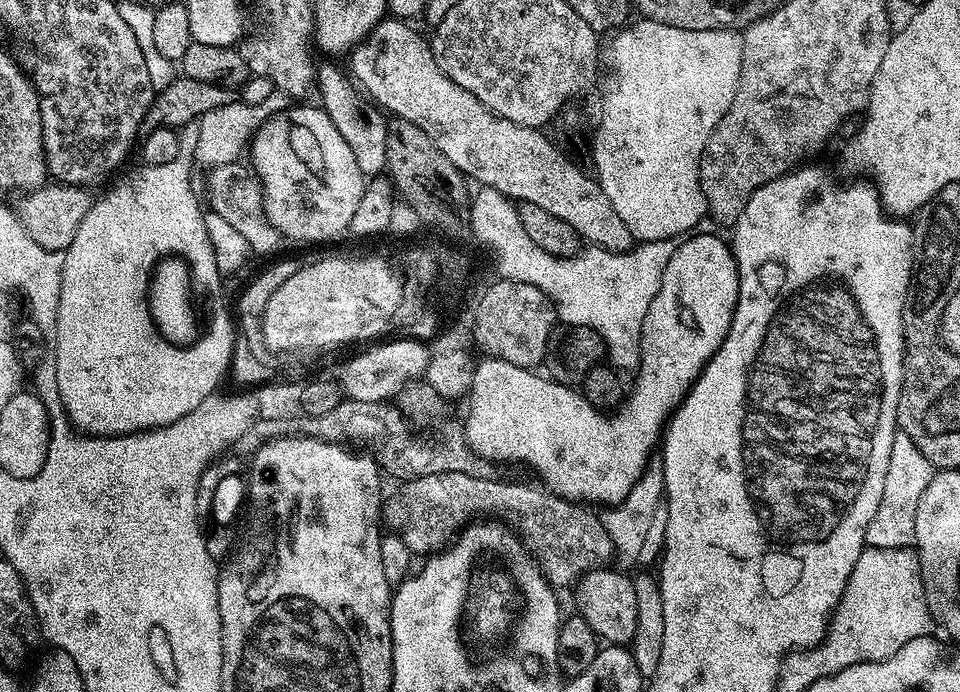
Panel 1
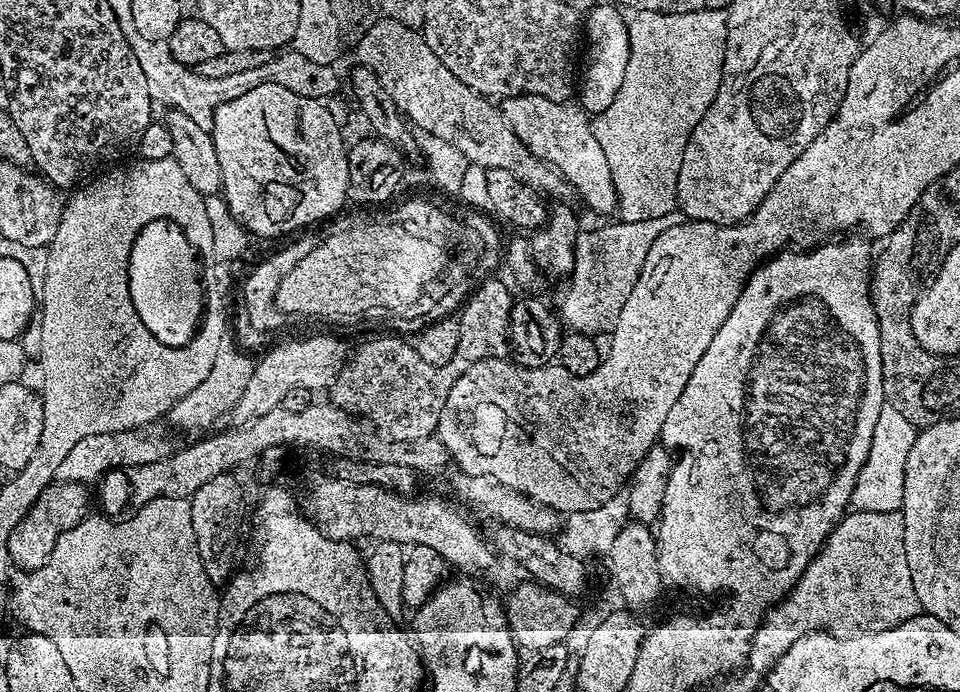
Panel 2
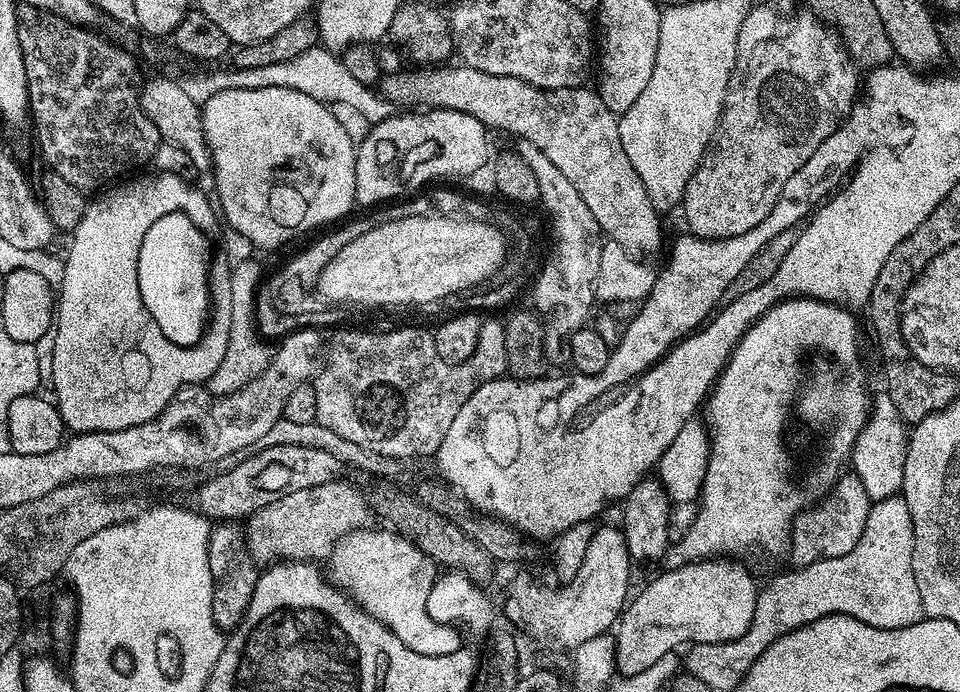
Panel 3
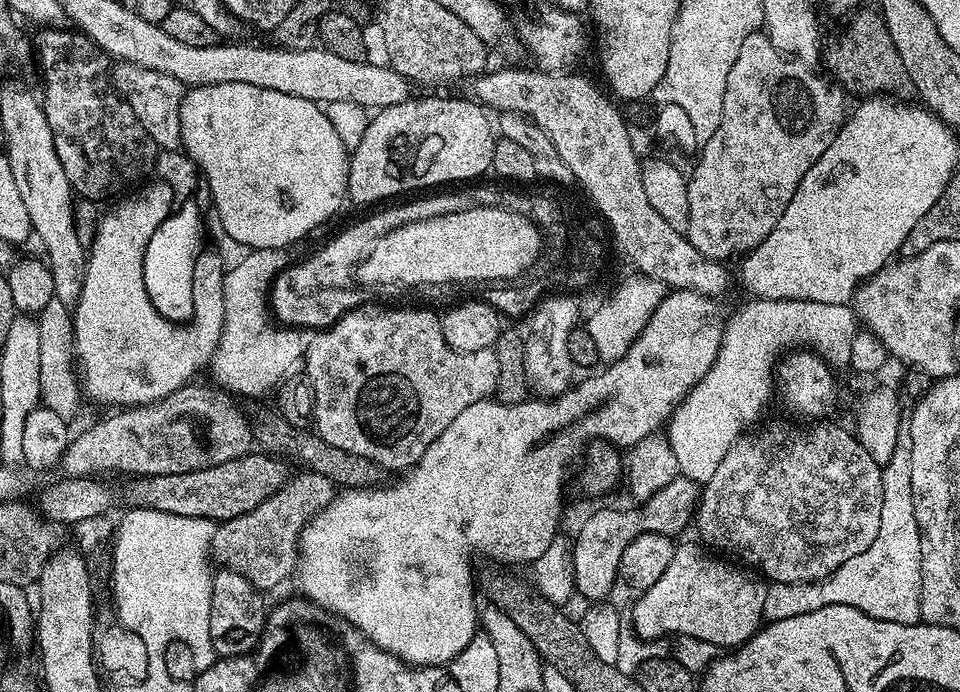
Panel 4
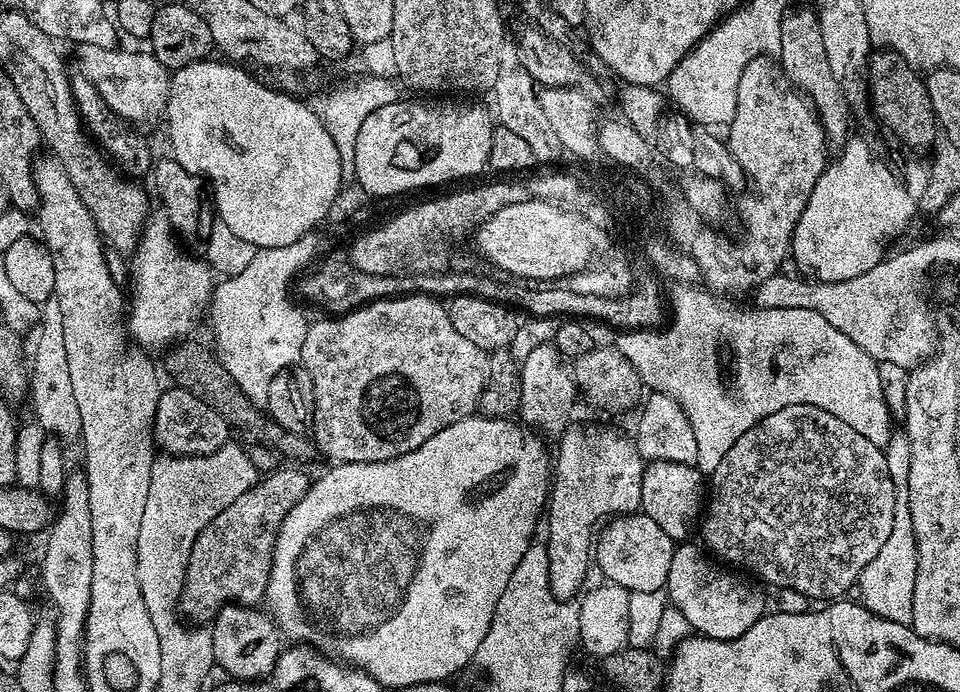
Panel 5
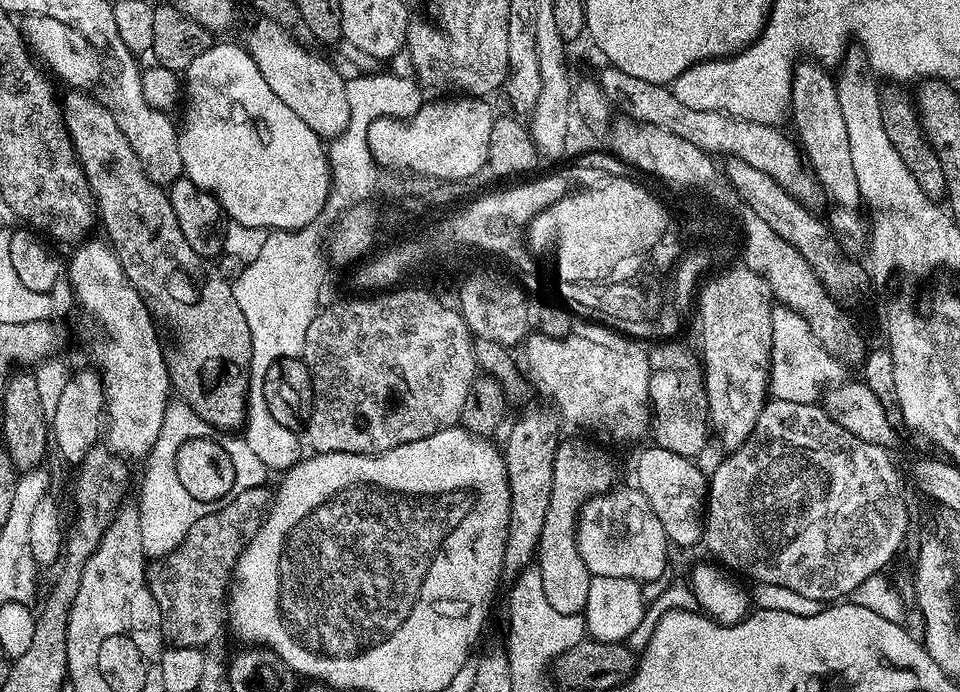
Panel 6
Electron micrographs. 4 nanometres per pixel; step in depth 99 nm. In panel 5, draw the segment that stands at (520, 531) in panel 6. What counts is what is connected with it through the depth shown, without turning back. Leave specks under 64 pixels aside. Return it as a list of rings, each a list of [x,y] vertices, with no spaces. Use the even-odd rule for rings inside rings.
[[[552,342],[536,344],[528,352],[528,357],[523,357],[520,366],[522,378],[522,402],[518,413],[519,419],[529,429],[537,433],[549,432],[552,438],[559,437],[560,433],[567,430],[573,419],[572,407],[578,400],[578,389],[573,373],[563,356],[560,355],[556,345]]]

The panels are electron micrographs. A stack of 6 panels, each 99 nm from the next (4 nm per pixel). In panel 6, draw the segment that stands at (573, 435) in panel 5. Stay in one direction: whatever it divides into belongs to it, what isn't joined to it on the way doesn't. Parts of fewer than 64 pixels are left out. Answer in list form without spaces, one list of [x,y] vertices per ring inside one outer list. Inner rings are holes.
[[[561,439],[556,445],[554,458],[554,486],[550,486],[550,506],[546,509],[546,523],[536,547],[535,567],[540,570],[542,590],[546,602],[558,610],[558,614],[581,615],[588,606],[588,591],[592,576],[582,562],[576,537],[576,521],[580,508],[594,496],[613,490],[616,468],[612,460],[600,448],[584,440]]]

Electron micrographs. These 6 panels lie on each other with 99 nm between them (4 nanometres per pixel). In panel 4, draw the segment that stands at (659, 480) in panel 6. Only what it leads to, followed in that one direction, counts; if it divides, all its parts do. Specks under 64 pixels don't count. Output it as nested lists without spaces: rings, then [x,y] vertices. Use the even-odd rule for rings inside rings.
[[[679,475],[646,500],[641,507],[632,506],[636,508],[624,511],[600,508],[586,517],[572,540],[572,574],[575,591],[577,593],[580,591],[590,600],[588,602],[603,601],[614,580],[617,581],[622,554],[627,546],[645,532],[671,538],[678,537],[677,535],[693,521],[699,505],[699,493],[699,485]]]

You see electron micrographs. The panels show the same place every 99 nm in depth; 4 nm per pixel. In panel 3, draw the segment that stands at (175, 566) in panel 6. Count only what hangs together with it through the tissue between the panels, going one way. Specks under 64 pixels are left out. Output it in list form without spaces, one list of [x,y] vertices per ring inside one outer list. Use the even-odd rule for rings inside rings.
[[[339,479],[314,486],[310,490],[294,490],[294,494],[285,494],[282,499],[270,502],[270,506],[262,506],[262,510],[247,517],[242,536],[253,561],[260,566],[271,566],[277,562],[320,562],[344,533],[365,527],[369,523],[368,504],[358,489],[344,483],[343,479]]]

